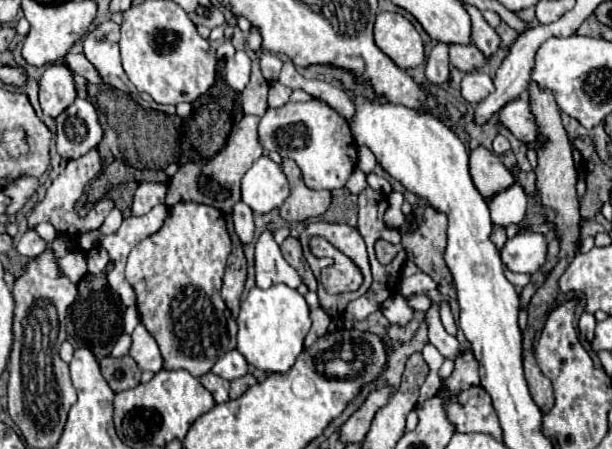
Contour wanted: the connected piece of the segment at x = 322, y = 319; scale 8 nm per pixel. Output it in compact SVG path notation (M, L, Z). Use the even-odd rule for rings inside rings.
M317 307L317 309L311 311L311 319L313 319L313 327L311 327L311 331L309 331L307 339L305 339L305 345L307 345L307 347L313 345L313 343L317 341L317 337L325 335L325 333L327 333L327 327L329 327L329 323L331 323L331 317L329 317L321 307Z

